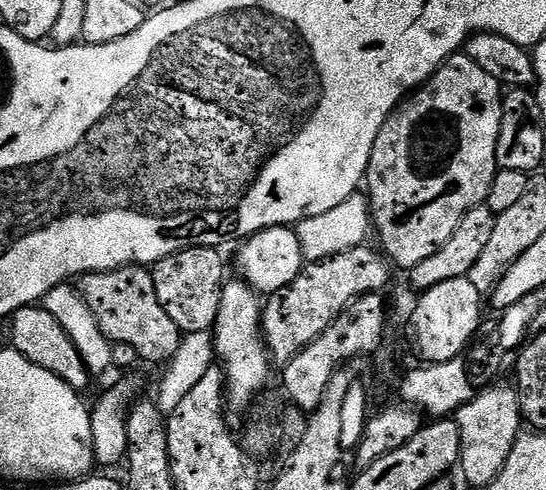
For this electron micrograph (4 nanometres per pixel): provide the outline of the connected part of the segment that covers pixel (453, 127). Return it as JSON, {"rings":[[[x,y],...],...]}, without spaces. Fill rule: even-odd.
{"rings":[[[455,54],[421,88],[407,96],[384,122],[384,126],[372,146],[372,154],[366,167],[364,188],[367,188],[365,191],[368,193],[370,202],[373,231],[376,236],[378,232],[378,240],[382,243],[383,248],[381,251],[395,269],[409,270],[420,266],[420,262],[424,262],[424,258],[432,258],[432,254],[436,254],[436,250],[440,250],[440,246],[444,246],[444,242],[448,242],[448,238],[452,238],[452,234],[456,230],[456,226],[460,226],[464,214],[468,214],[468,210],[486,203],[488,190],[492,190],[494,175],[500,170],[496,162],[496,142],[500,138],[503,95],[503,85],[498,84],[496,78],[492,78],[492,74],[480,70],[480,66],[476,66],[476,62],[472,62],[464,54]]]}

